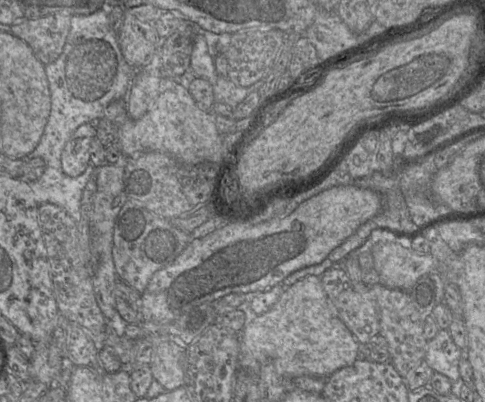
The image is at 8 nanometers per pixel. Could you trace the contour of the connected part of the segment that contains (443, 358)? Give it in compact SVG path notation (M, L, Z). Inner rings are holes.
M440 329L426 345L425 361L429 367L448 377L452 383L463 383L459 374L459 361L465 353L453 342L448 329Z

